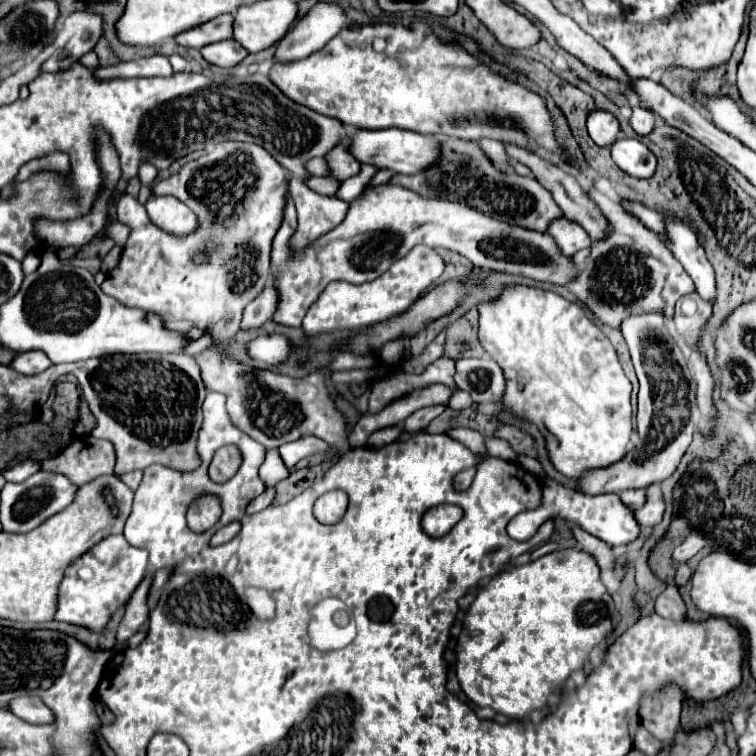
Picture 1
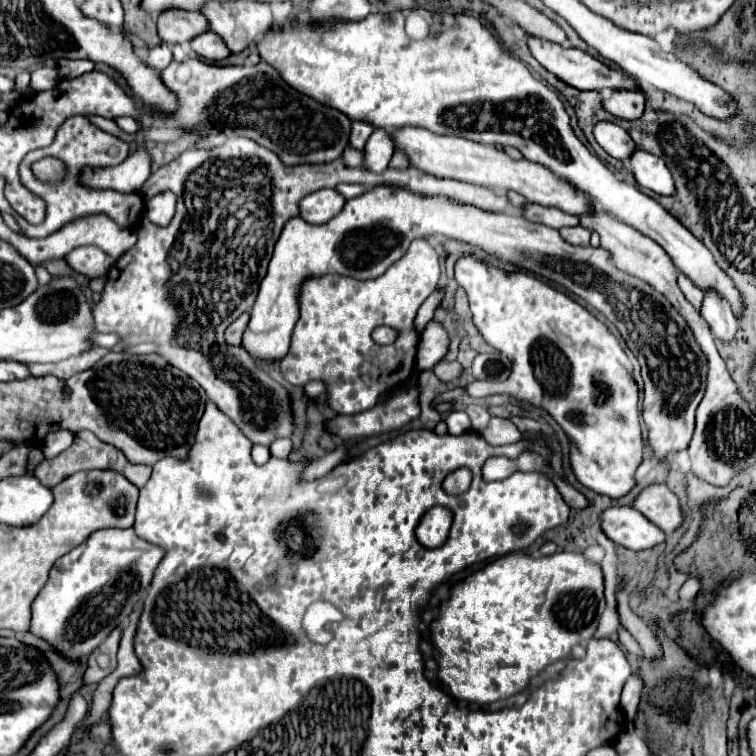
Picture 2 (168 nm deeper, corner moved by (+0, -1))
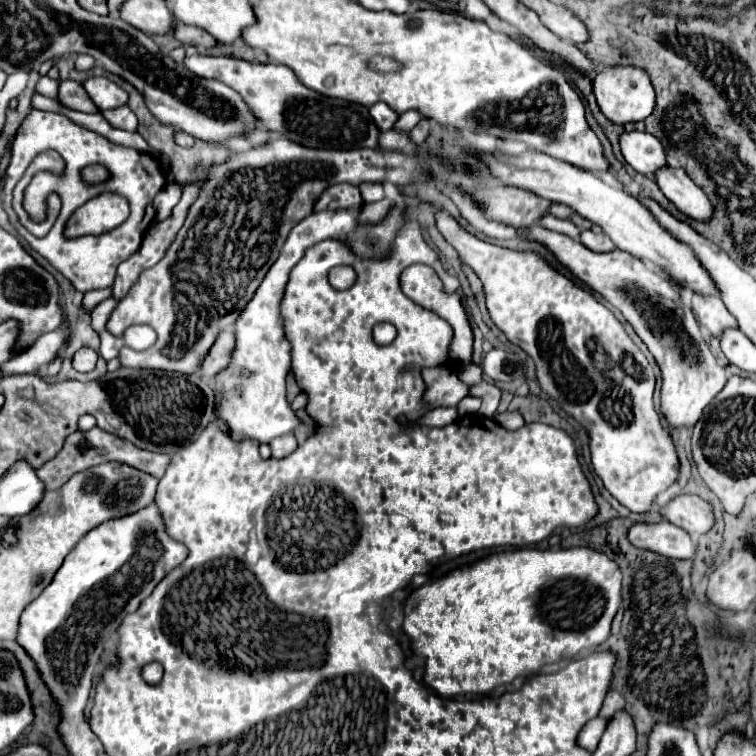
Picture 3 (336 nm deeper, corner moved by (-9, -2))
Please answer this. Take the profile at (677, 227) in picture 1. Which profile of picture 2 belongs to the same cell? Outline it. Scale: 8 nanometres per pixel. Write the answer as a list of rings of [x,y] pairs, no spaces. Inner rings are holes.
[[[713,291],[705,293],[705,301],[703,301],[703,307],[701,307],[701,317],[711,327],[715,339],[719,339],[723,343],[733,341],[733,337],[737,333],[737,319],[733,317],[729,303],[721,295],[717,295]]]

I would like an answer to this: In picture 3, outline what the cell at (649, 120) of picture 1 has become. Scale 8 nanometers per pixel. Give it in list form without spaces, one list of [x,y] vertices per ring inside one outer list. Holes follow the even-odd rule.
[[[616,66],[614,70],[600,72],[594,78],[594,94],[602,114],[618,124],[644,120],[654,110],[654,88],[650,84],[650,78],[646,76],[646,72],[640,72],[632,66]]]

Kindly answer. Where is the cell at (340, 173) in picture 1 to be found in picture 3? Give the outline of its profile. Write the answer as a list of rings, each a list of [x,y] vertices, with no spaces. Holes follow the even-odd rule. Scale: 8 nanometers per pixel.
[[[384,102],[374,104],[374,106],[370,108],[370,116],[374,116],[374,124],[378,124],[376,128],[378,128],[380,132],[390,130],[392,124],[396,122],[396,118],[398,118],[398,114],[396,114],[392,108],[388,108],[388,104],[384,104]]]

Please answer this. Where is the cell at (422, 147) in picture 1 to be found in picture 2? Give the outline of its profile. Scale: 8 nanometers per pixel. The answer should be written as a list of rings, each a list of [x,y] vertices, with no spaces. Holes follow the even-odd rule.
[[[403,127],[401,131],[393,133],[393,139],[395,139],[395,147],[401,147],[407,153],[413,167],[425,173],[431,173],[435,177],[449,177],[449,179],[457,179],[457,181],[465,181],[481,187],[499,187],[505,191],[515,191],[527,197],[529,203],[555,207],[577,217],[589,211],[595,211],[593,197],[589,197],[573,183],[567,183],[565,179],[551,173],[547,167],[527,161],[525,157],[511,159],[505,151],[499,151],[493,145],[481,145],[461,137],[433,135],[431,131],[421,127]]]

